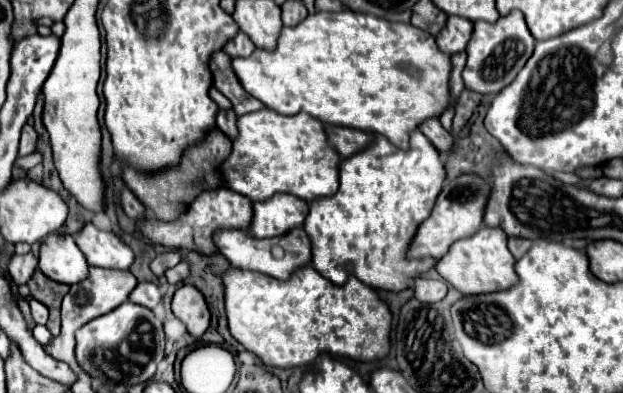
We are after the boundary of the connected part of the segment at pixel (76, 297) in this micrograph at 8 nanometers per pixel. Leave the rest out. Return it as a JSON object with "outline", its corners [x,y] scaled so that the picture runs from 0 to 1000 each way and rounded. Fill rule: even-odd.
{"outline":[[[144,679],[144,695],[135,715],[112,725],[109,751],[100,766],[100,842],[93,858],[83,858],[80,878],[71,878],[71,893],[77,893],[77,903],[83,903],[87,913],[106,919],[125,954],[132,954],[135,944],[125,934],[122,913],[119,913],[119,847],[141,817],[148,817],[151,807],[161,807],[167,796],[177,796],[180,786],[186,786],[193,771],[199,771],[209,751],[209,740],[218,730],[218,705],[209,690],[186,690],[186,684],[164,684],[164,679]]]}

